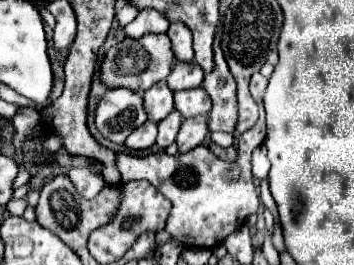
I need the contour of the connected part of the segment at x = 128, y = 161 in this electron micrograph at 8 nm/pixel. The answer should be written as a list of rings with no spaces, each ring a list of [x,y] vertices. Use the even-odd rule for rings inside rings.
[[[260,114],[254,128],[238,136],[238,160],[234,166],[222,162],[206,146],[198,146],[186,154],[176,156],[168,156],[166,152],[152,152],[143,157],[117,153],[116,166],[123,183],[148,180],[168,200],[172,200],[173,207],[165,228],[172,234],[172,238],[182,240],[184,246],[216,248],[224,242],[228,234],[238,230],[250,214],[258,210],[260,196],[254,188],[250,172],[250,156],[252,150],[264,142],[264,138],[266,138],[266,122]]]

